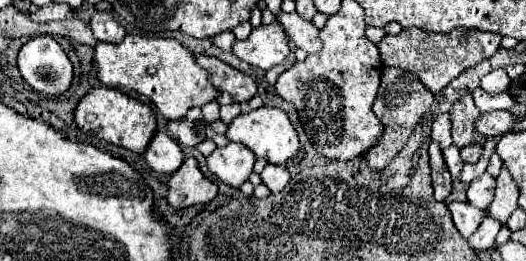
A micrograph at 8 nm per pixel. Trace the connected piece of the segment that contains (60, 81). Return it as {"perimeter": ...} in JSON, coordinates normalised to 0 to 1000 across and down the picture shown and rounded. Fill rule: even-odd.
{"perimeter":[[[68,138],[34,199],[42,299],[87,368],[118,360],[137,314],[137,245],[99,138]]]}

